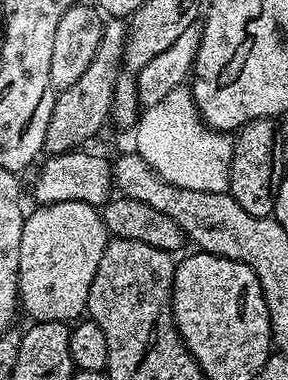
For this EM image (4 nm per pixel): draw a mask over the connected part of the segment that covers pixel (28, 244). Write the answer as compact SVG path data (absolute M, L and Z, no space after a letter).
M57 202L34 209L38 210L25 215L20 236L20 306L34 322L70 324L86 314L88 288L92 288L100 256L104 256L108 231L99 207L83 202Z

